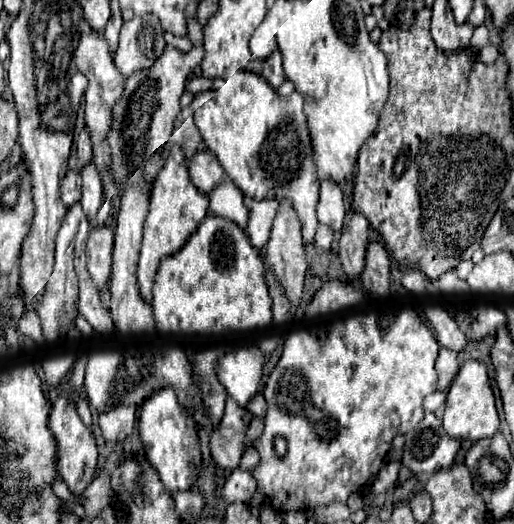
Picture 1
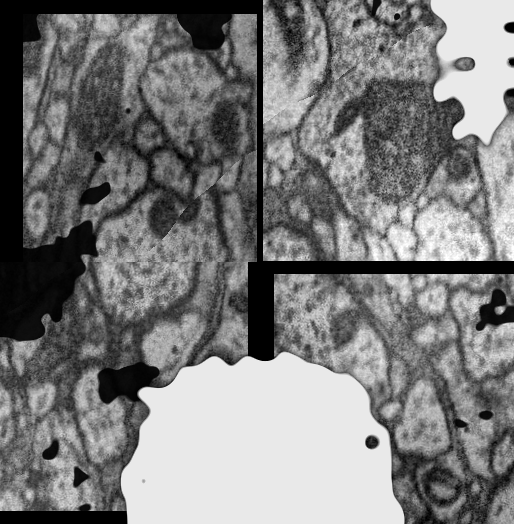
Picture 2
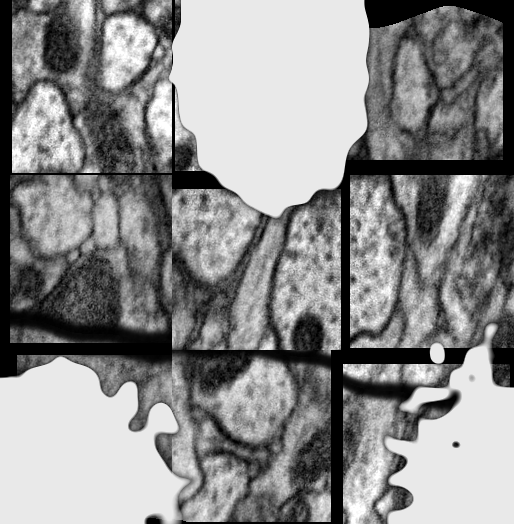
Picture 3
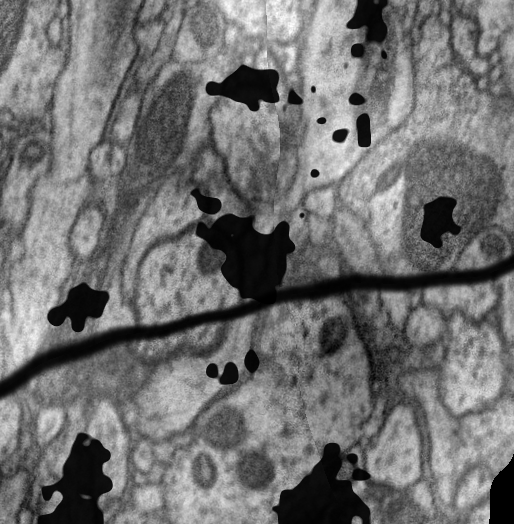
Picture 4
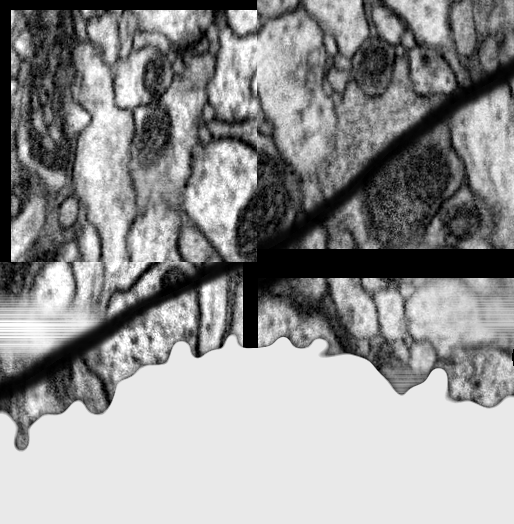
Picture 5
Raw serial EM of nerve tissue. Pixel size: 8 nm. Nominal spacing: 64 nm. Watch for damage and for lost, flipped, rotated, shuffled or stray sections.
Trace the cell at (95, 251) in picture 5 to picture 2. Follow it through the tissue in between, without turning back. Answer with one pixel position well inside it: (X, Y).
(57, 117)

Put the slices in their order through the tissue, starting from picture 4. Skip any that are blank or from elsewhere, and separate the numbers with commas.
4, 2, 1, 3, 5

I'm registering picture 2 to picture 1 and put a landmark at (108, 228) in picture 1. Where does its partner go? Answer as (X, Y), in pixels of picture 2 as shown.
(50, 192)

